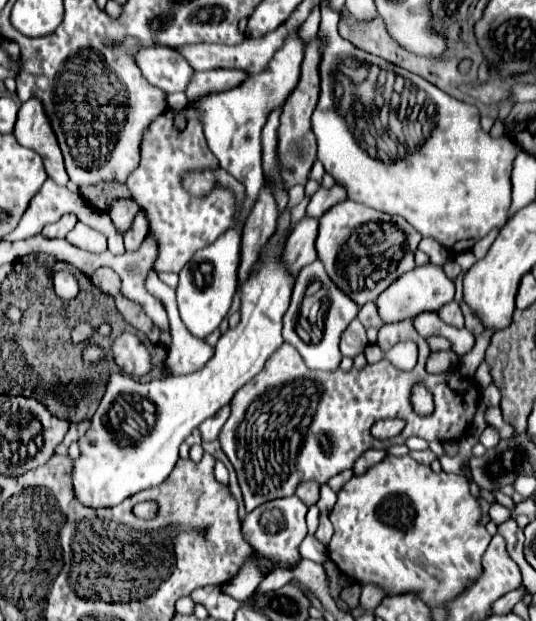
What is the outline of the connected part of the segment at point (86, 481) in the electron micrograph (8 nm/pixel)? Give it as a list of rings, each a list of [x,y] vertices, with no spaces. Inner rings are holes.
[[[294,185],[288,191],[288,195],[288,209],[278,218],[280,223],[278,223],[276,235],[262,249],[258,263],[252,267],[254,275],[250,275],[248,281],[240,289],[242,319],[234,329],[226,331],[218,339],[212,359],[196,373],[190,373],[184,377],[154,379],[150,383],[142,383],[142,385],[138,383],[138,387],[134,385],[136,381],[132,377],[124,373],[112,373],[112,375],[122,375],[122,377],[112,377],[108,381],[106,393],[98,405],[98,411],[94,413],[90,421],[90,429],[78,443],[80,457],[72,463],[72,487],[74,487],[76,499],[80,499],[80,503],[86,503],[86,507],[114,507],[138,491],[160,485],[170,475],[170,471],[174,469],[178,461],[180,443],[194,429],[198,429],[202,421],[206,421],[220,407],[230,403],[236,391],[244,383],[254,379],[254,375],[262,371],[268,357],[282,345],[284,341],[280,335],[282,315],[288,309],[294,279],[284,269],[281,258],[291,223],[291,209],[304,199],[304,185]],[[122,393],[142,395],[156,407],[156,417],[152,425],[148,427],[148,435],[140,439],[132,439],[132,445],[120,445],[120,441],[114,435],[110,437],[112,431],[108,423],[108,411],[114,399]]]

